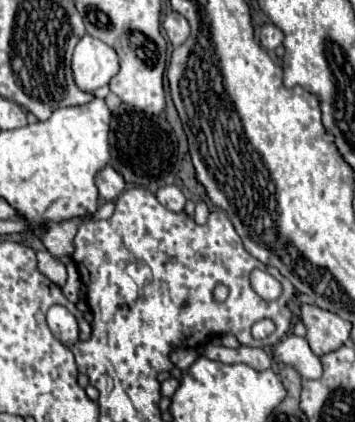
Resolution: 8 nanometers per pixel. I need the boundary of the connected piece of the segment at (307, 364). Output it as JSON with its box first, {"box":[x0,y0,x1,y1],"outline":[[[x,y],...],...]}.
{"box":[274,335,322,379],"outline":[[[286,335],[276,347],[274,347],[274,359],[278,363],[294,367],[302,379],[320,379],[322,377],[322,365],[320,357],[316,357],[306,343],[304,337],[298,335]]]}

